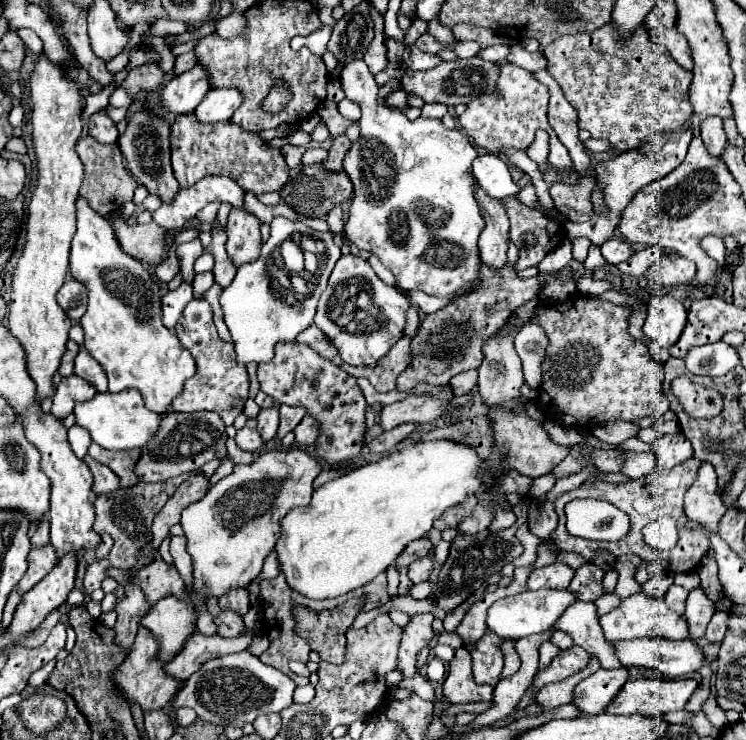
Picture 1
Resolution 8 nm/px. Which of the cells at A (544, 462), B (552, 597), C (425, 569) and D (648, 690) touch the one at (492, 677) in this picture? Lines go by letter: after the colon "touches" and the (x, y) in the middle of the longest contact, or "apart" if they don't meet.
A: apart
B: touches (494, 633)
C: apart
D: apart

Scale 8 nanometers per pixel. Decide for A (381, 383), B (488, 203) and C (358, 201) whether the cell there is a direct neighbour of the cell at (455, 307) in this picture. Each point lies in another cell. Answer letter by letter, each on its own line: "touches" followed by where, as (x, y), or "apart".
A: touches (408, 365)
B: touches (489, 265)
C: touches (475, 285)

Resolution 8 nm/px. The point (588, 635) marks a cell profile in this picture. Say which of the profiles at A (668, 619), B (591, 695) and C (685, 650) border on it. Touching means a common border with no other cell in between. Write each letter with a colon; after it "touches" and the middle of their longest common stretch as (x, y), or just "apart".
A: touches (603, 633)
B: touches (610, 668)
C: touches (616, 654)

